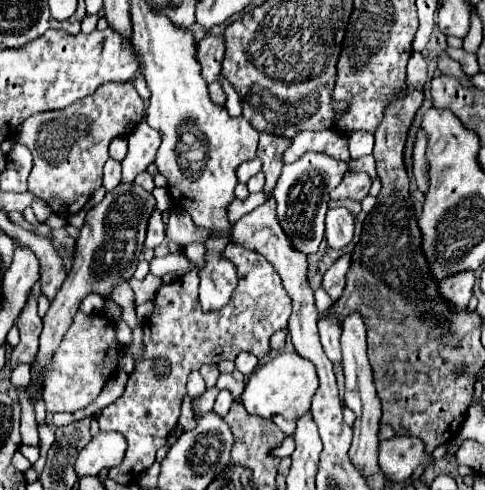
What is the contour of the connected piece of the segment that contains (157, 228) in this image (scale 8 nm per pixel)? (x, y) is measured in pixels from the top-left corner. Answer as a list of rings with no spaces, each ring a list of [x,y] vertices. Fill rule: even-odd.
[[[154,209],[150,221],[148,221],[148,231],[146,231],[146,241],[144,245],[154,249],[156,245],[160,245],[164,239],[164,223],[162,223],[162,213],[158,209]]]

